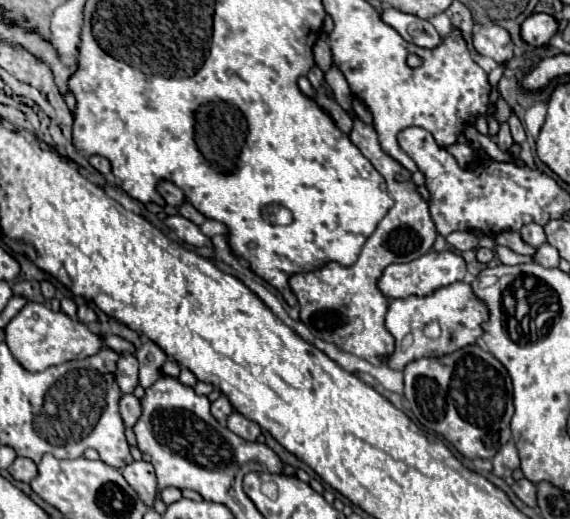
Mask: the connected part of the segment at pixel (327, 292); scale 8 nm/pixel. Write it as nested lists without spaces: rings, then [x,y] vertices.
[[[356,119],[354,129],[350,133],[350,141],[386,179],[388,193],[392,195],[394,205],[378,223],[376,231],[368,237],[358,261],[352,267],[328,263],[318,271],[298,273],[290,279],[290,289],[294,291],[300,305],[300,321],[310,329],[316,339],[334,343],[338,349],[380,367],[384,365],[384,359],[394,353],[394,337],[384,325],[388,299],[376,283],[388,265],[412,261],[426,255],[434,245],[436,227],[430,219],[428,203],[422,199],[422,195],[416,191],[416,185],[410,181],[410,171],[380,149],[374,127]]]

